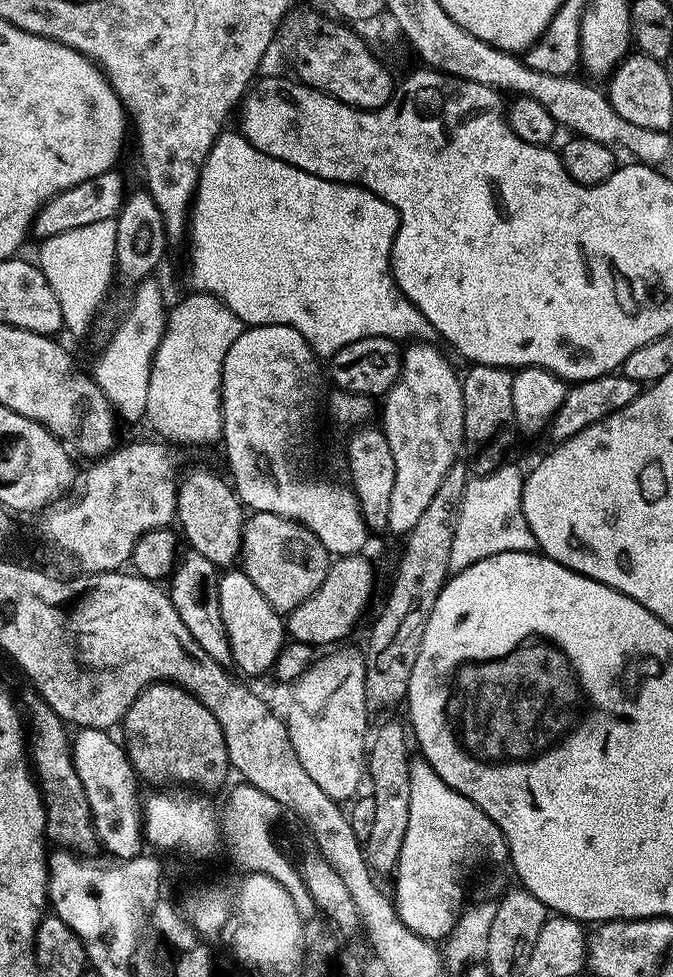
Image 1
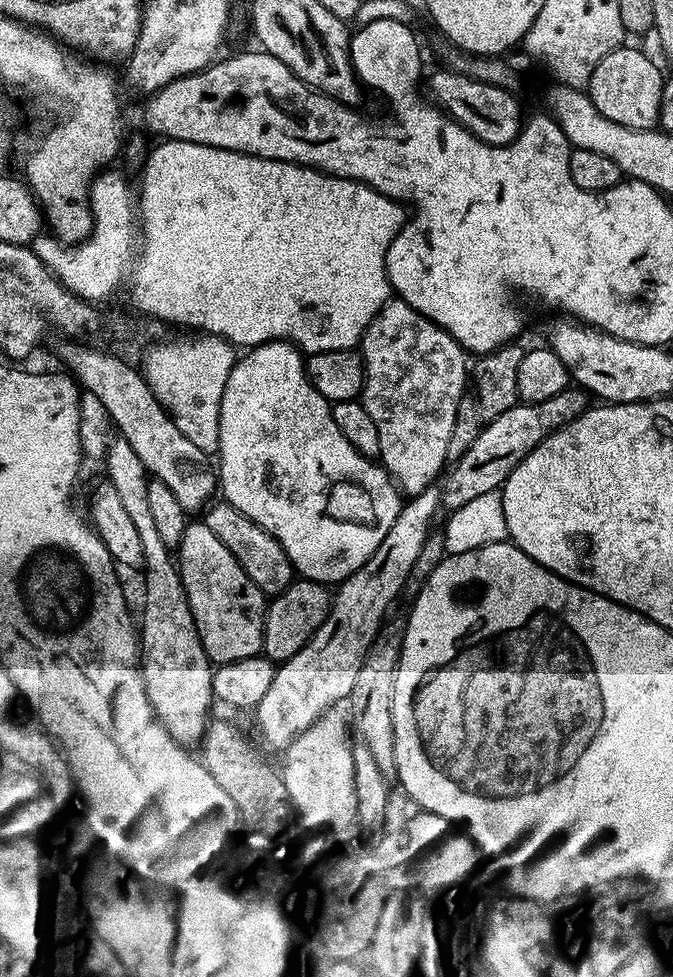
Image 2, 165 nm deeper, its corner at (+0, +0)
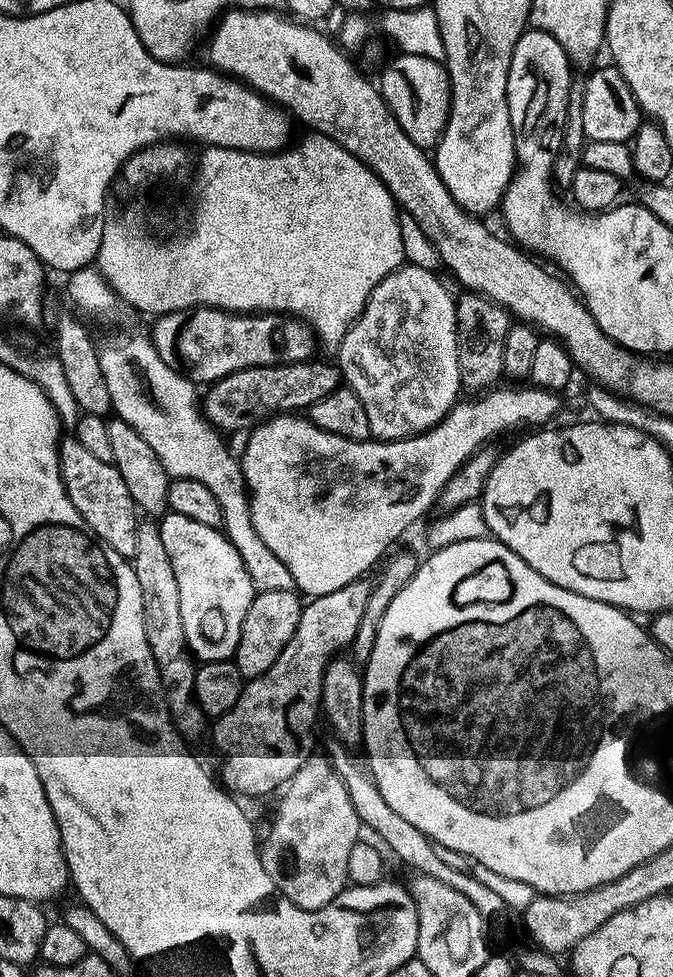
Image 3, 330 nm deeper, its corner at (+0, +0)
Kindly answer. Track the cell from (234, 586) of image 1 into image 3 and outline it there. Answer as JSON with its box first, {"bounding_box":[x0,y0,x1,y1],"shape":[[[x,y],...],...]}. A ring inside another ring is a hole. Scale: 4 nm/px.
{"bounding_box":[158,510,254,662],"shape":[[[171,510],[159,517],[158,523],[162,534],[162,546],[166,546],[166,554],[170,554],[170,562],[174,565],[174,578],[178,578],[182,630],[186,630],[188,648],[200,662],[232,660],[236,654],[238,638],[242,634],[242,618],[246,618],[246,610],[250,610],[250,602],[254,595],[252,579],[246,574],[242,558],[220,528],[194,522],[194,518],[186,518],[183,514]]]}

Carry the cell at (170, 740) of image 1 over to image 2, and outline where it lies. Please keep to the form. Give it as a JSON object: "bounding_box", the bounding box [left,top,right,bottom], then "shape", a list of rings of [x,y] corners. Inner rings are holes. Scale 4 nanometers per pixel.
{"bounding_box":[106,435,214,746],"shape":[[[117,435],[111,441],[106,455],[107,462],[107,483],[114,486],[122,502],[122,510],[126,510],[126,514],[133,519],[138,536],[142,538],[144,613],[138,616],[138,640],[142,645],[142,671],[146,692],[160,724],[166,726],[166,730],[178,743],[196,746],[203,741],[210,719],[208,711],[211,710],[212,704],[214,705],[214,665],[208,659],[196,632],[196,623],[173,549],[168,548],[166,542],[162,542],[150,505],[146,503],[149,472],[142,466],[138,454],[134,454],[134,446],[130,446],[128,439],[122,435]]]}

